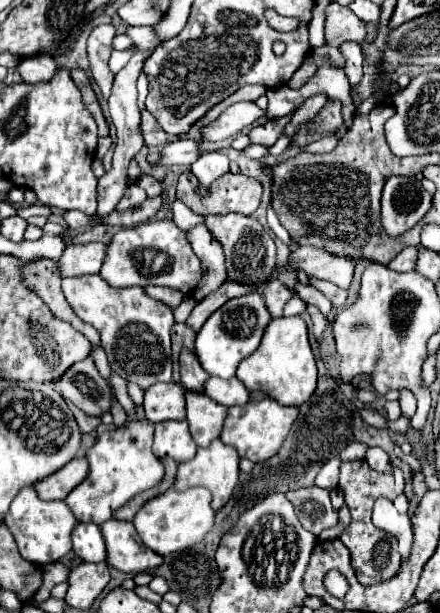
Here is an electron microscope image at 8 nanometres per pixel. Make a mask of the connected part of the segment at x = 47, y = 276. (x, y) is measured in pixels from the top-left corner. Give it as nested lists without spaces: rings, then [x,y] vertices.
[[[38,260],[38,262],[24,264],[22,266],[22,282],[24,282],[26,288],[30,288],[32,292],[36,292],[48,304],[50,312],[56,318],[72,324],[78,332],[82,332],[92,342],[92,346],[100,344],[98,332],[90,324],[82,322],[74,314],[74,310],[70,308],[70,304],[66,302],[66,298],[62,294],[62,288],[60,288],[62,278],[58,278],[58,274],[52,272],[52,270],[54,270],[54,262],[52,260]]]

